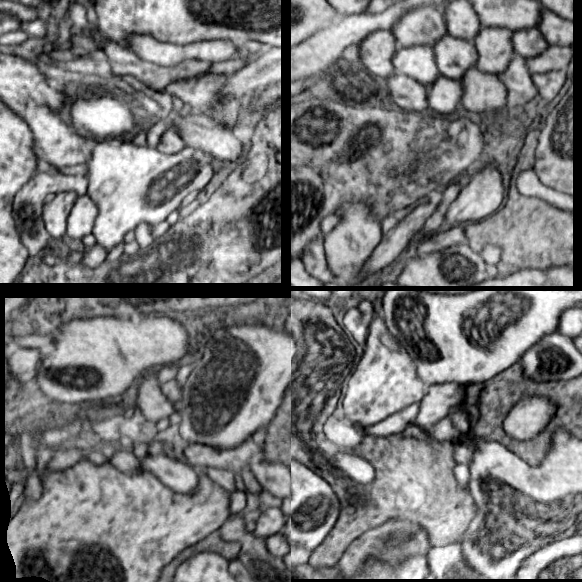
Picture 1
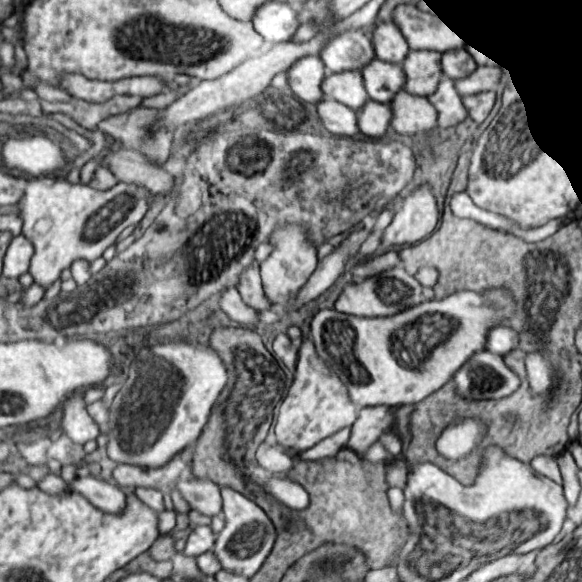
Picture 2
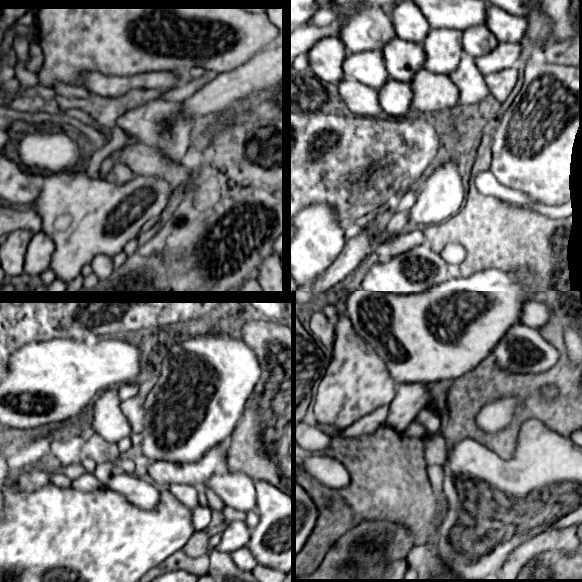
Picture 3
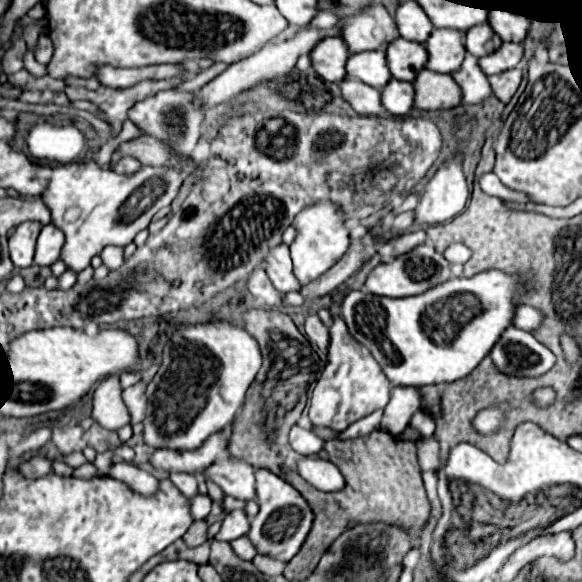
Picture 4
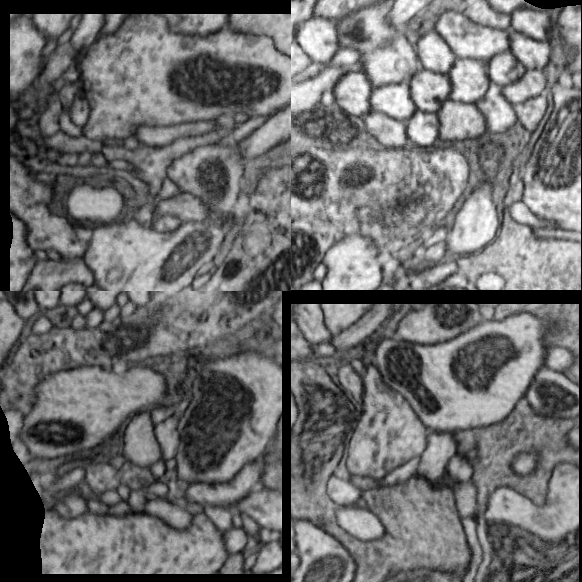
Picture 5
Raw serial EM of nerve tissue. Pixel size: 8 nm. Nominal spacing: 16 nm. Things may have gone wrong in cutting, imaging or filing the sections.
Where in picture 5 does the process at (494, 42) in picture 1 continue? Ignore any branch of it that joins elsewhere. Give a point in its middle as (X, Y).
(469, 80)

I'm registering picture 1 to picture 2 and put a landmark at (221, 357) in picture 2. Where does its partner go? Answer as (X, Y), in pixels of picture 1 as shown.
(291, 329)

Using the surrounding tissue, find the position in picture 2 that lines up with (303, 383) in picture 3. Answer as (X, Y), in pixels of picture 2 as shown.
(265, 404)

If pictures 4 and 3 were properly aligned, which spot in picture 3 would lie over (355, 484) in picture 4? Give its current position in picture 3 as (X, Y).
(360, 480)

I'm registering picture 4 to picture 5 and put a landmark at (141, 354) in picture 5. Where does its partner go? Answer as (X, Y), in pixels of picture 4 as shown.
(113, 317)

